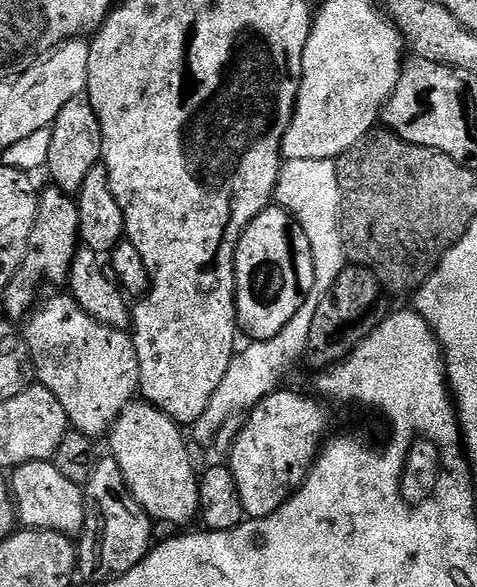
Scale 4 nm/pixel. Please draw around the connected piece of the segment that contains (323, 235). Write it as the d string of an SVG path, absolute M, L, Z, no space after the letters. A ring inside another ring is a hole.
M308 159L307 161L285 161L281 164L281 173L277 178L276 206L287 212L307 233L307 242L311 245L311 261L315 261L315 285L306 297L305 304L287 321L283 330L274 339L250 342L250 347L242 346L227 365L219 389L215 389L203 417L191 425L191 439L194 444L208 448L215 441L223 421L236 415L244 416L252 411L259 401L263 401L272 391L282 386L281 378L285 370L304 356L309 350L311 321L315 321L315 309L319 301L339 281L343 269L347 266L345 246L341 236L341 186L336 162L332 159ZM193 431L193 435L192 435ZM194 439L194 440L193 440Z

